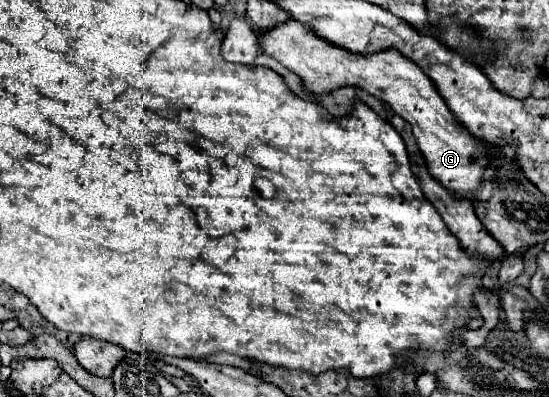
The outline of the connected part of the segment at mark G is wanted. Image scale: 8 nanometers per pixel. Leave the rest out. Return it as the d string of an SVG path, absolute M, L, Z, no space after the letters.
M288 19L274 29L260 31L258 41L266 55L274 57L284 67L302 77L306 87L314 93L332 91L342 85L354 85L376 95L412 125L418 149L422 151L432 177L436 177L456 197L472 199L480 189L482 173L486 169L484 151L476 147L476 143L472 143L472 135L458 125L454 113L448 109L428 75L424 75L424 71L400 51L384 49L372 55L358 55L318 37L312 27L298 23L296 19Z

